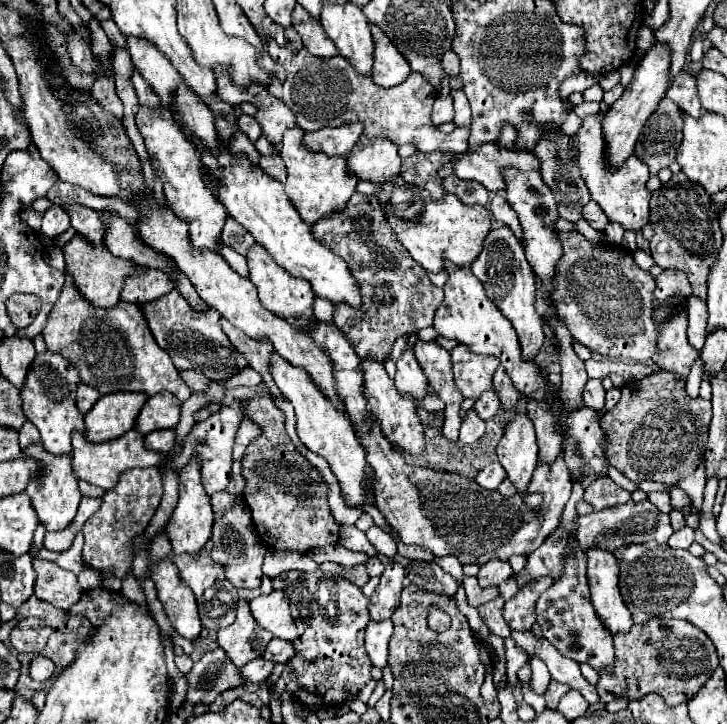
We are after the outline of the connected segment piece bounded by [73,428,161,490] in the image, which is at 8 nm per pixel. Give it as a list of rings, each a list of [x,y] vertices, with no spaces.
[[[135,428],[115,440],[107,440],[101,444],[89,442],[83,432],[75,432],[75,436],[73,436],[73,474],[89,484],[103,488],[103,490],[111,490],[117,484],[119,474],[123,470],[159,466],[159,462],[161,462],[161,454],[155,450],[147,450],[145,448],[145,434],[141,434]]]

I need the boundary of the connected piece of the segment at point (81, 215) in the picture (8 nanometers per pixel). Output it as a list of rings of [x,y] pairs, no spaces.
[[[65,204],[63,210],[69,214],[71,226],[79,234],[89,238],[93,244],[103,244],[103,224],[101,224],[99,214],[95,210],[87,208],[87,206],[81,206],[81,204],[75,204],[75,206]]]

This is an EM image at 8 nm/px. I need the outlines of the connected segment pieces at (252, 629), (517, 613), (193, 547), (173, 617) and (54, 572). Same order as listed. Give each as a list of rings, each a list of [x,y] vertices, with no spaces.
[[[247,600],[237,602],[235,622],[217,632],[217,644],[227,652],[235,666],[243,666],[249,660],[261,656],[271,638],[271,632],[263,632],[263,628],[255,624]]]
[[[545,576],[543,580],[533,580],[531,584],[519,588],[519,592],[505,602],[503,616],[513,630],[529,630],[535,624],[535,604],[541,592],[551,586],[551,582],[553,580],[549,576]]]
[[[193,456],[189,464],[179,474],[179,502],[171,514],[171,520],[167,524],[167,534],[171,538],[171,546],[175,554],[199,554],[199,550],[205,546],[205,542],[211,538],[213,528],[213,512],[211,512],[211,500],[207,492],[203,492],[201,474],[199,474],[199,456]]]
[[[165,558],[157,566],[153,566],[151,576],[155,580],[159,600],[163,602],[163,608],[165,608],[173,628],[189,642],[197,640],[203,626],[199,620],[197,604],[193,600],[193,592],[179,578],[177,566],[169,558]]]
[[[33,560],[33,568],[37,574],[35,596],[39,600],[67,610],[71,604],[75,604],[75,600],[79,600],[79,596],[83,596],[83,590],[73,572],[63,570],[47,560]]]

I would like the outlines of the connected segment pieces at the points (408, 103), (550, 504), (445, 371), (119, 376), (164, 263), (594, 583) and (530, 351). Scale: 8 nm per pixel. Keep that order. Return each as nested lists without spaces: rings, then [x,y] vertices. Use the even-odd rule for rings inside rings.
[[[267,38],[267,52],[269,56],[281,64],[287,70],[287,80],[283,82],[283,102],[291,108],[291,112],[297,118],[297,126],[303,128],[305,132],[315,132],[319,128],[327,126],[341,126],[345,122],[363,122],[365,126],[365,136],[379,136],[379,138],[389,138],[395,144],[415,144],[417,150],[421,152],[433,152],[433,150],[453,150],[457,154],[463,154],[469,148],[468,128],[456,128],[450,135],[439,132],[433,122],[431,122],[431,106],[437,98],[437,88],[421,74],[421,72],[411,72],[409,78],[395,86],[395,88],[379,88],[369,76],[359,76],[355,68],[351,68],[343,56],[335,58],[319,58],[311,56],[307,48],[301,48],[299,52],[293,52],[291,48],[279,46],[275,40]]]
[[[315,318],[315,328],[311,328],[311,338],[325,340],[323,348],[333,362],[335,388],[339,392],[339,398],[345,404],[347,414],[351,416],[357,438],[367,452],[367,464],[371,468],[371,488],[375,490],[375,498],[377,498],[375,506],[389,520],[389,524],[399,532],[405,544],[419,544],[437,556],[451,554],[461,564],[471,562],[481,566],[493,558],[509,560],[509,556],[513,554],[523,554],[523,556],[531,554],[559,526],[563,506],[571,496],[571,474],[563,458],[565,454],[561,452],[561,442],[563,442],[563,436],[559,432],[561,428],[549,404],[553,394],[551,390],[545,390],[547,402],[535,398],[529,398],[527,402],[527,416],[535,426],[539,458],[543,460],[537,464],[533,472],[533,480],[529,484],[529,492],[543,494],[543,504],[539,512],[535,512],[529,506],[525,506],[521,494],[503,498],[499,492],[483,490],[475,480],[467,480],[459,474],[431,470],[423,466],[409,466],[403,454],[391,448],[391,444],[381,434],[379,424],[375,424],[371,412],[367,410],[367,398],[363,394],[363,370],[359,368],[361,358],[355,354],[349,340],[339,332],[335,324],[317,318]]]
[[[421,338],[415,342],[413,352],[415,352],[415,358],[417,358],[419,366],[427,374],[429,384],[437,392],[437,398],[441,398],[445,402],[445,406],[447,406],[445,408],[443,434],[449,440],[457,442],[459,426],[461,426],[461,402],[465,398],[455,388],[455,382],[453,382],[451,354],[443,346],[439,346],[435,340],[433,342],[425,342]]]
[[[67,278],[59,300],[49,314],[43,338],[47,350],[69,358],[79,370],[81,380],[97,388],[101,394],[145,392],[155,396],[157,392],[169,390],[179,398],[179,402],[185,402],[191,394],[167,352],[155,344],[147,320],[143,320],[143,312],[139,312],[139,304],[125,302],[115,308],[91,308],[91,304],[79,296],[79,288],[75,288],[75,280],[71,278]]]
[[[115,212],[111,216],[111,228],[105,228],[105,246],[111,250],[113,256],[127,258],[147,268],[157,268],[163,272],[169,272],[173,268],[173,262],[165,254],[159,254],[157,250],[141,244],[135,238],[133,228]]]
[[[587,548],[587,578],[591,602],[603,624],[615,632],[627,632],[633,624],[631,612],[619,592],[619,560],[603,548]]]
[[[501,226],[501,228],[491,230],[487,234],[487,238],[483,240],[483,252],[471,264],[471,272],[481,280],[487,296],[505,314],[505,318],[509,318],[509,322],[517,330],[519,342],[521,342],[523,360],[533,362],[535,356],[539,354],[541,346],[543,346],[543,340],[545,340],[545,334],[543,334],[543,318],[535,312],[535,306],[533,306],[533,300],[535,300],[533,270],[527,264],[523,246],[515,238],[515,234],[511,232],[511,228]]]

